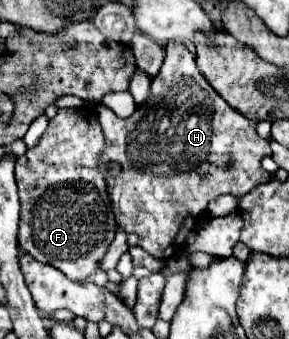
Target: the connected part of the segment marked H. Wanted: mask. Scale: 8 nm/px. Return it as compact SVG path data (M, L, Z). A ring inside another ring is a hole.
M168 42L166 60L152 80L152 90L148 104L136 108L130 118L118 118L110 108L98 104L98 120L102 124L106 136L106 148L102 152L102 160L112 158L120 166L120 174L112 174L106 168L106 182L112 202L112 212L116 222L126 232L138 232L140 246L158 260L168 260L174 256L186 242L190 230L196 226L196 214L192 212L192 202L184 200L184 196L200 194L200 216L212 198L222 194L232 194L242 198L254 186L268 182L272 174L262 170L260 160L270 154L270 144L256 134L256 122L246 120L240 112L234 112L206 82L206 78L198 72L194 56L180 42ZM194 162L200 162L212 180L200 182L200 168L194 168Z

